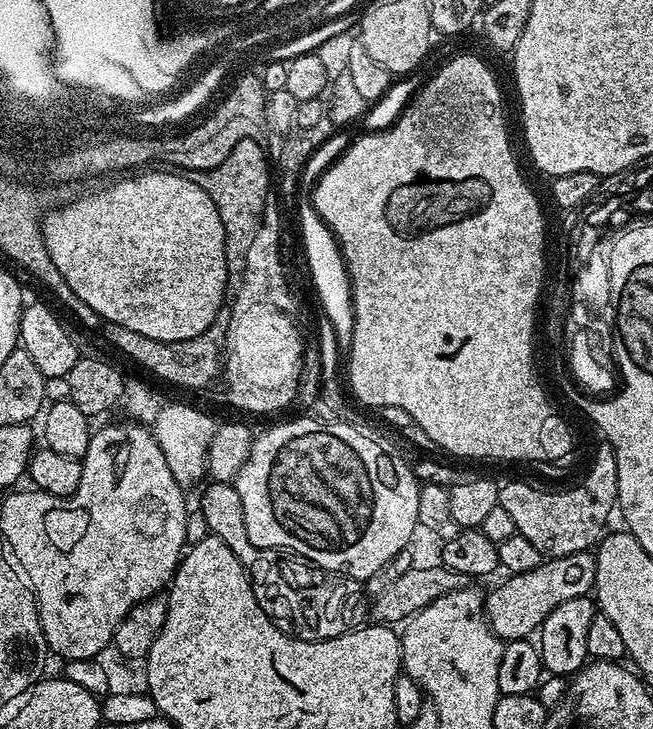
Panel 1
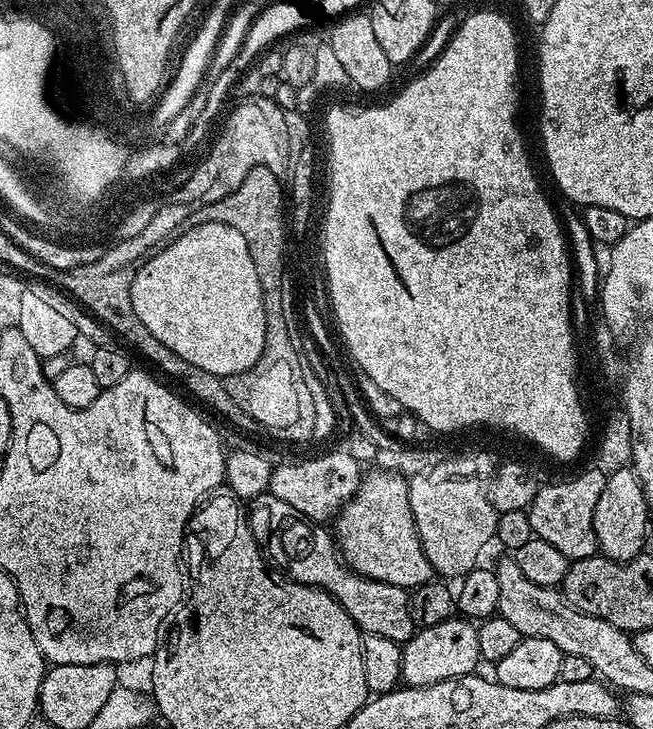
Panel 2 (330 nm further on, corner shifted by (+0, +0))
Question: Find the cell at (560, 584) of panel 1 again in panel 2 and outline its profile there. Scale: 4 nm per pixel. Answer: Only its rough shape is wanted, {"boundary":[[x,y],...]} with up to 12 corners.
{"boundary":[[467,618],[419,629],[402,644],[410,688],[473,675],[481,663]]}

